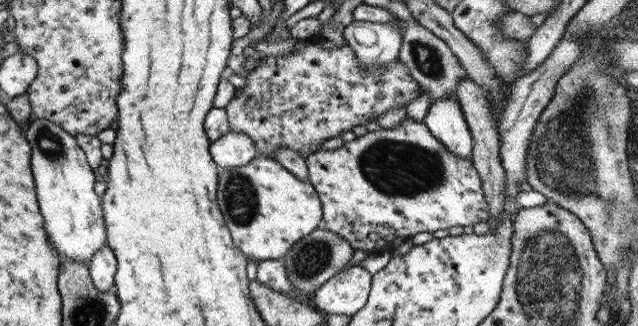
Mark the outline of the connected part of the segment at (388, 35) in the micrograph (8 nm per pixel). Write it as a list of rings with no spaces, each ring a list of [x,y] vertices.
[[[351,21],[340,33],[354,50],[362,69],[370,69],[377,63],[398,58],[405,21],[396,23],[374,23]]]

